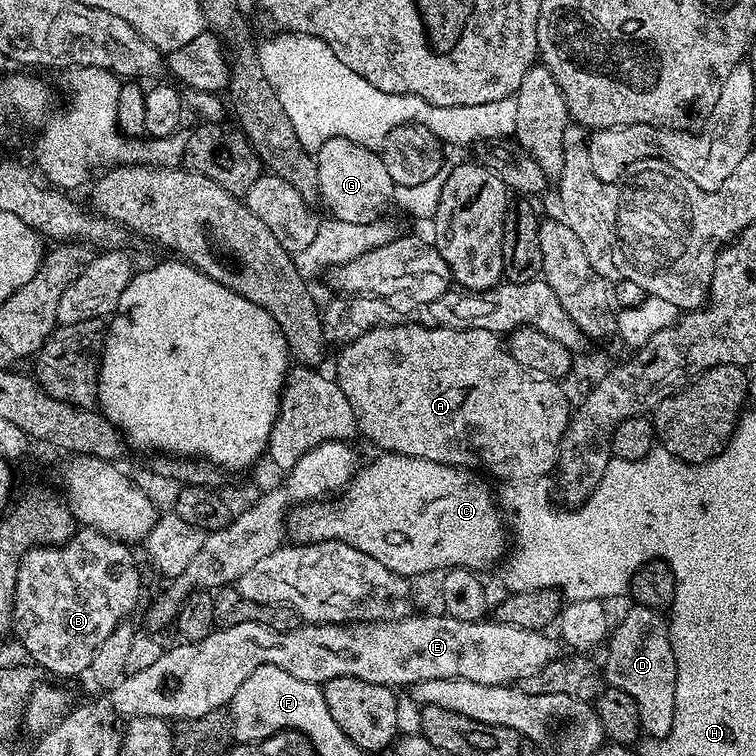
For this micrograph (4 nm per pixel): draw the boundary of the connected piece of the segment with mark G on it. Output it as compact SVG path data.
M339 136L323 144L315 153L315 158L320 197L332 218L342 222L372 223L385 215L384 207L392 204L394 185L379 151Z

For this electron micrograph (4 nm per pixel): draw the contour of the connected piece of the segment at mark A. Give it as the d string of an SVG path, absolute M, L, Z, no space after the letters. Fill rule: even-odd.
M395 322L372 328L360 337L345 343L339 350L341 352L340 357L336 360L334 379L339 384L342 394L346 394L346 402L350 402L350 410L354 410L359 435L373 440L380 450L397 452L414 458L426 458L430 462L453 464L456 468L479 470L489 477L497 476L500 480L508 480L504 482L536 482L544 478L540 476L546 475L547 472L551 473L555 469L562 434L570 419L568 396L560 389L561 385L557 381L526 372L518 362L514 362L505 341L490 330L427 328L427 326L415 322L409 322L409 324Z

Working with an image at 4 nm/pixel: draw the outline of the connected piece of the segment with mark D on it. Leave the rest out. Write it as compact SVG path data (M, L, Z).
M632 606L617 624L615 621L606 641L607 648L608 657L604 664L602 662L603 679L611 687L634 698L645 737L653 740L666 738L674 722L676 663L665 617L652 608Z

